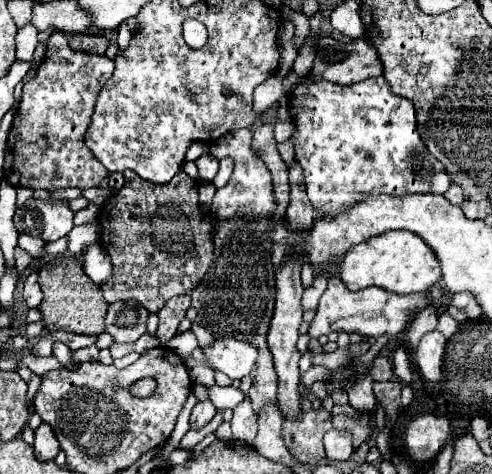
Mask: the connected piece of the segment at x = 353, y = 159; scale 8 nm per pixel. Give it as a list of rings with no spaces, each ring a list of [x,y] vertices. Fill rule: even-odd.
[[[303,76],[289,94],[289,108],[295,124],[289,140],[295,148],[295,160],[303,168],[307,196],[321,216],[337,216],[339,212],[345,212],[361,202],[365,194],[445,194],[451,186],[451,178],[447,176],[443,164],[427,152],[427,146],[419,138],[411,100],[393,94],[383,76],[367,78],[351,86],[339,86],[327,80]]]

